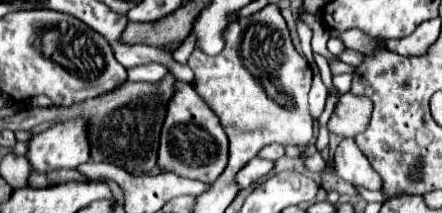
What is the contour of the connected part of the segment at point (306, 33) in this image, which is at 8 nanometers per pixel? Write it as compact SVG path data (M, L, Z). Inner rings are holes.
M298 21L298 35L300 35L300 41L302 41L302 51L306 53L306 58L311 63L314 59L314 53L311 47L313 32L306 23L300 23Z

